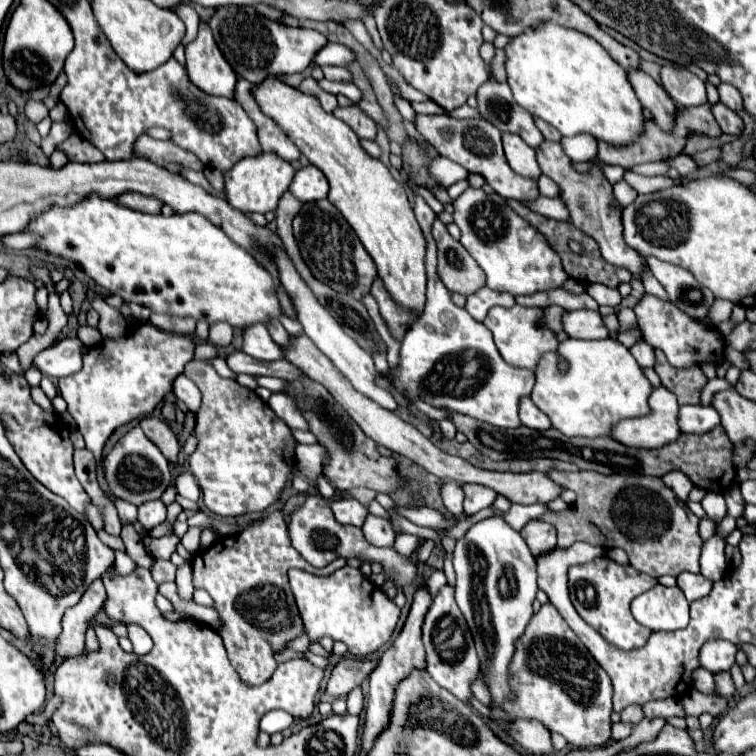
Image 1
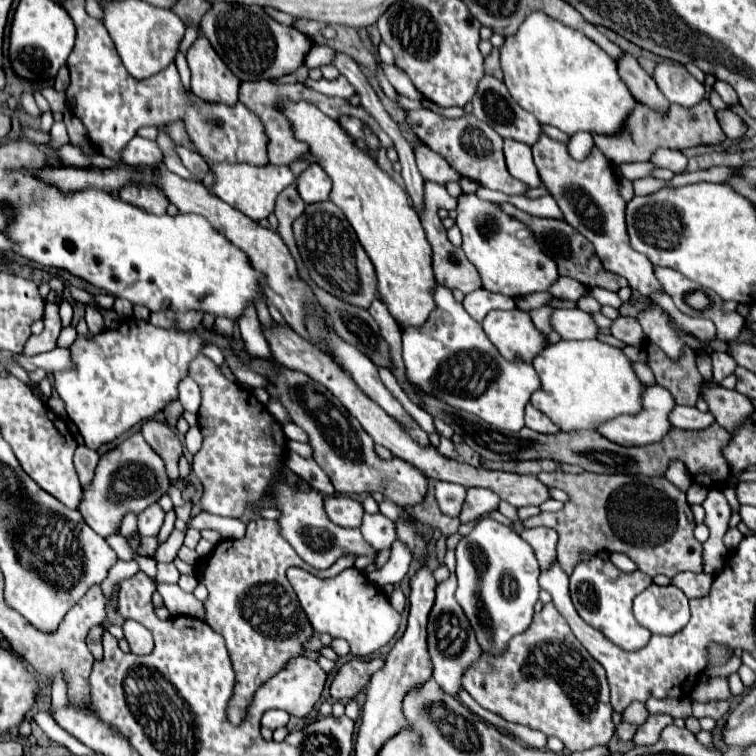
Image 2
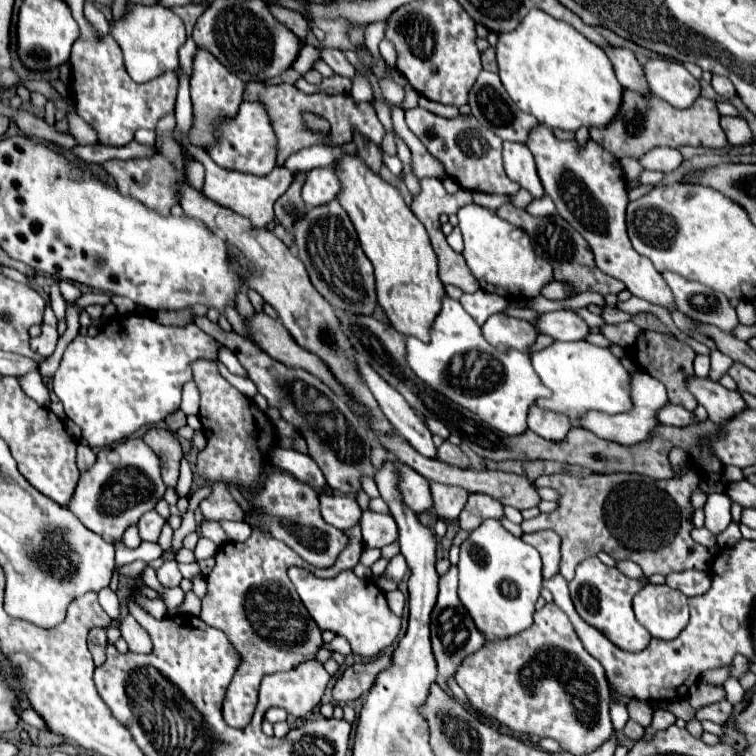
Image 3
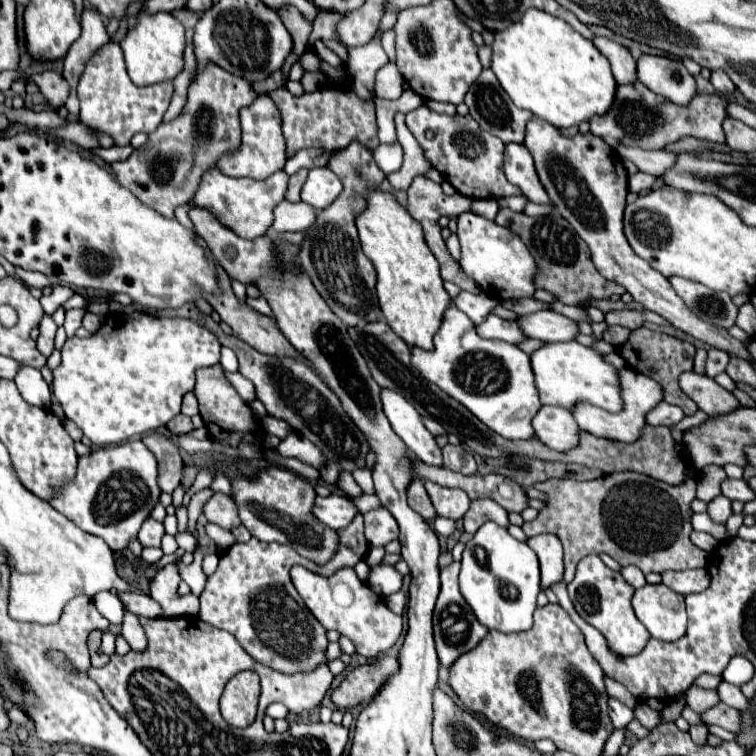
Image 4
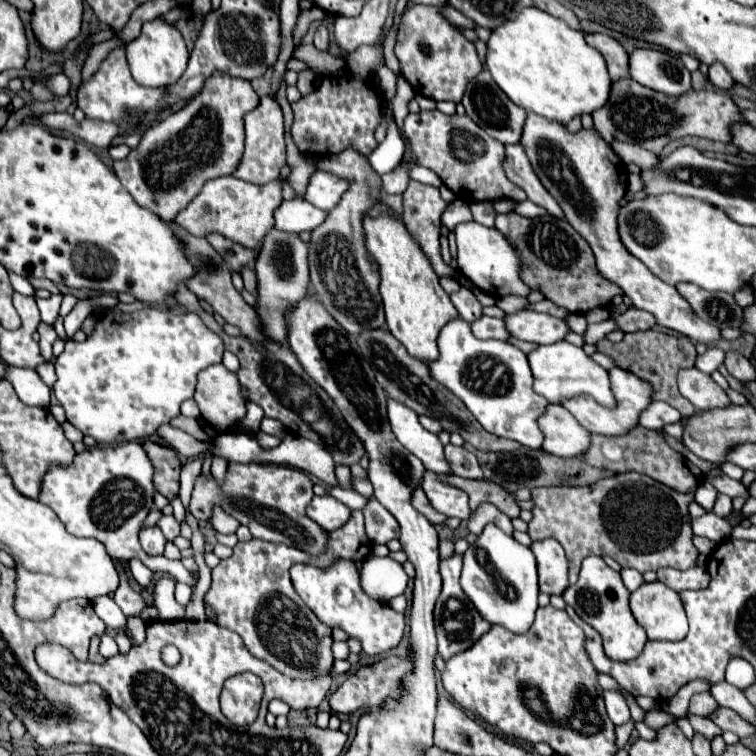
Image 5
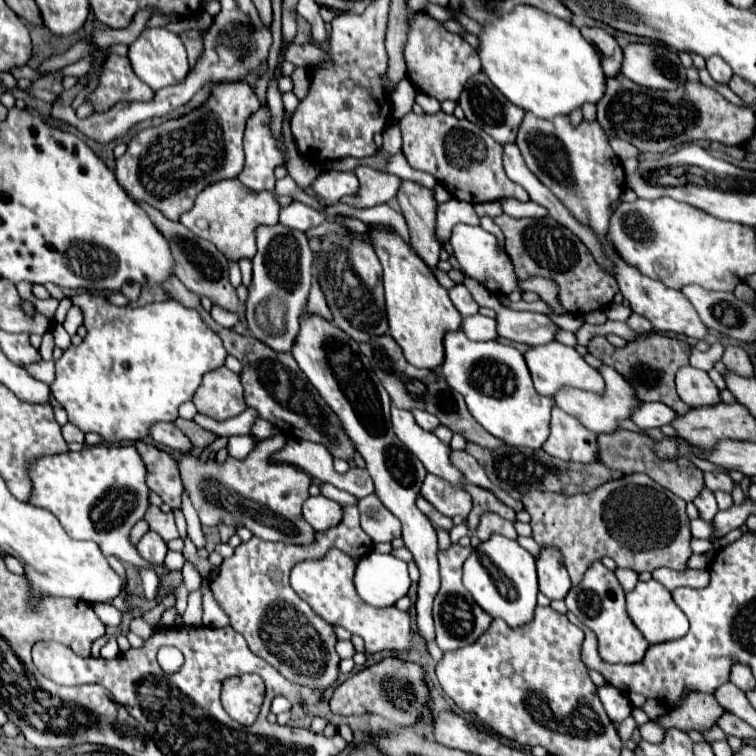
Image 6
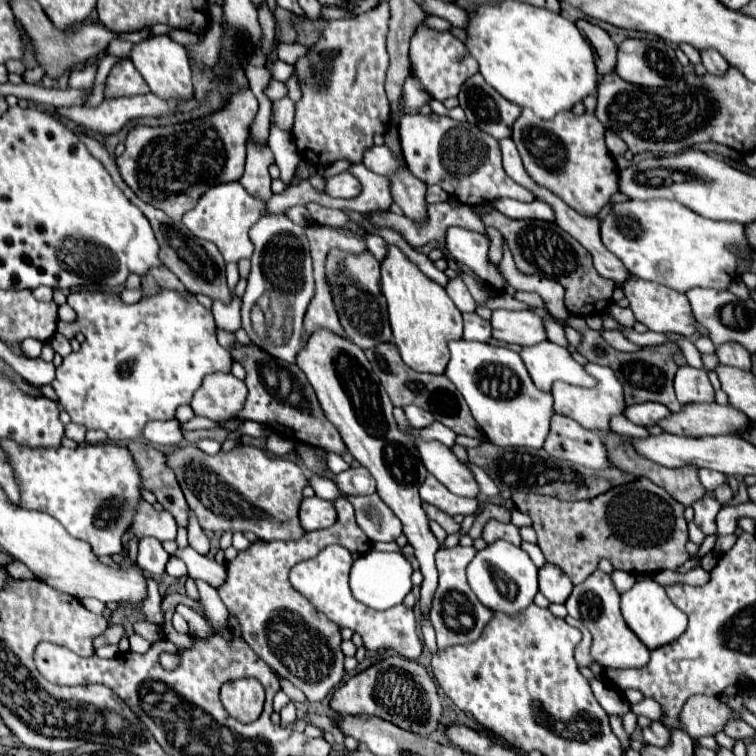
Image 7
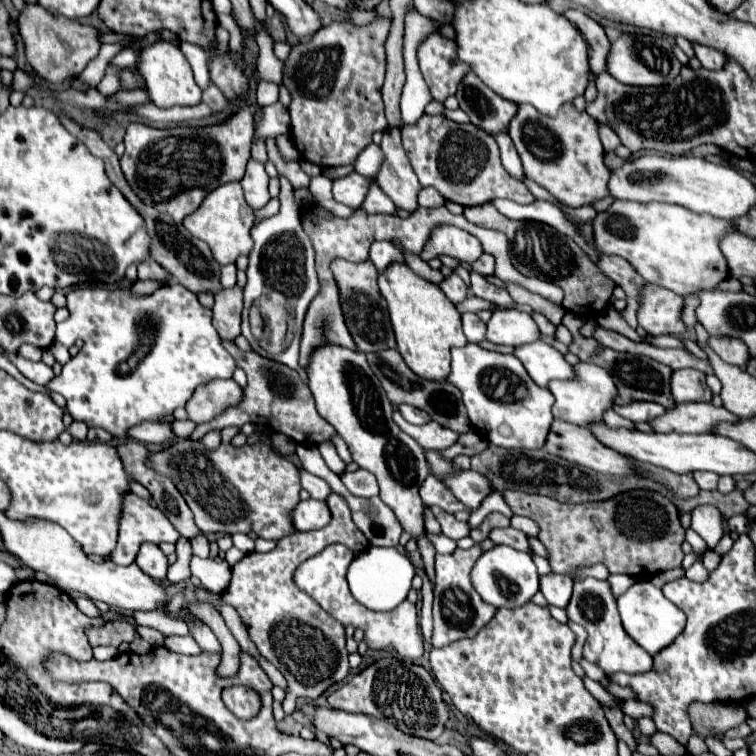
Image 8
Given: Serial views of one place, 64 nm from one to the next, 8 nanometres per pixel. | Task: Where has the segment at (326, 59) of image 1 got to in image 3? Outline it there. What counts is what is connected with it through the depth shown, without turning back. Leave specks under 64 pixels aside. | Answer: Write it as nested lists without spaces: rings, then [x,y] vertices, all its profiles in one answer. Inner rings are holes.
[[[306,44],[306,46],[300,50],[300,54],[298,54],[296,62],[292,64],[292,68],[298,70],[300,74],[306,74],[308,70],[312,70],[312,66],[316,64],[316,60],[320,60],[320,58],[322,58],[322,52],[320,52],[318,48]]]

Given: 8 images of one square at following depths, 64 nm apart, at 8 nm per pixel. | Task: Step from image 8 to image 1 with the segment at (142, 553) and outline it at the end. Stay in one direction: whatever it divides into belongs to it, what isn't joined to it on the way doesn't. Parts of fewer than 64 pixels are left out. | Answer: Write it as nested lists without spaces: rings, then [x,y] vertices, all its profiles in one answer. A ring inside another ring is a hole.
[[[148,500],[138,506],[138,520],[146,530],[166,520],[166,504],[162,500]]]

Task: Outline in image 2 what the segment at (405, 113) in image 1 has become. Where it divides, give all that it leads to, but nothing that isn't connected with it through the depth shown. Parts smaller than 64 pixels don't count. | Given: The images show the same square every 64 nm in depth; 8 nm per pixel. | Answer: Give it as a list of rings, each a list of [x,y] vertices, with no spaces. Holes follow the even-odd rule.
[[[377,59],[376,60],[376,64],[377,64],[377,68],[378,68],[378,81],[379,81],[379,85],[381,87],[381,89],[383,90],[383,92],[385,93],[385,95],[387,97],[389,97],[390,99],[393,100],[393,102],[399,106],[398,102],[397,102],[397,92],[396,90],[393,88],[393,86],[389,83],[387,77],[385,76],[382,67],[380,65],[380,60]]]

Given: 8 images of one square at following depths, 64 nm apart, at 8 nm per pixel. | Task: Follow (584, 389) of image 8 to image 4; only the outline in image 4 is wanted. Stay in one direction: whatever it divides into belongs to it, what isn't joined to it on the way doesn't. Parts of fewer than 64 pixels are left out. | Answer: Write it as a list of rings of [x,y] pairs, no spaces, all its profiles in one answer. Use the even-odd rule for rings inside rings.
[[[632,368],[620,370],[620,388],[622,388],[622,396],[624,396],[624,408],[616,414],[604,412],[602,408],[596,408],[590,404],[576,406],[576,412],[572,412],[572,416],[576,418],[580,430],[590,432],[597,437],[616,440],[616,442],[634,442],[642,436],[642,430],[646,426],[646,414],[664,400],[664,392],[662,392],[660,384],[656,384],[656,380],[652,380],[650,376],[644,376],[640,372],[634,372]]]

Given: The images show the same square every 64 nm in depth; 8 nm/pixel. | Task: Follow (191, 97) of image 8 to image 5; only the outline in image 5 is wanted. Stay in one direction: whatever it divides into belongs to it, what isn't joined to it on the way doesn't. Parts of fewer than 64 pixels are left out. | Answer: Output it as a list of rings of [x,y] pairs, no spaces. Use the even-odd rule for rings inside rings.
[[[156,18],[152,22],[146,22],[142,26],[140,36],[126,44],[126,58],[132,78],[140,86],[158,88],[158,86],[176,84],[176,80],[184,74],[184,68],[188,64],[188,48],[184,44],[182,32],[176,26],[164,22],[162,18]]]

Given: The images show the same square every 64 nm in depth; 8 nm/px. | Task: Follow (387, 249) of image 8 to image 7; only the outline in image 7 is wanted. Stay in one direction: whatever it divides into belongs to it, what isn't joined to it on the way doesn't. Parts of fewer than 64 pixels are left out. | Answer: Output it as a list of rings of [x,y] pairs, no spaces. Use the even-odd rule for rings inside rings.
[[[368,232],[362,240],[364,240],[366,246],[368,246],[368,250],[372,250],[372,254],[374,254],[378,260],[384,258],[384,254],[386,254],[386,242],[384,242],[380,236]]]

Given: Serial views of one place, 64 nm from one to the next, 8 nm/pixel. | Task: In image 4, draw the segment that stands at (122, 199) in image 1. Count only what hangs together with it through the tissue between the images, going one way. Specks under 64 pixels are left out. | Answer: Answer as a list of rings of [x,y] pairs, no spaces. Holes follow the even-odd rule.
[[[208,62],[200,72],[196,72],[194,82],[188,86],[188,102],[182,114],[168,124],[160,124],[152,134],[146,146],[138,148],[128,160],[124,162],[112,162],[110,168],[116,174],[116,180],[128,188],[140,202],[146,206],[158,210],[166,218],[174,218],[174,208],[180,204],[186,204],[196,194],[196,188],[200,184],[200,176],[204,174],[204,168],[216,166],[216,160],[220,158],[220,152],[230,152],[230,148],[236,148],[240,140],[240,128],[238,128],[238,112],[240,108],[248,106],[256,98],[256,92],[252,90],[252,84],[246,80],[240,80],[238,76],[232,76],[224,68],[216,66],[214,62]]]

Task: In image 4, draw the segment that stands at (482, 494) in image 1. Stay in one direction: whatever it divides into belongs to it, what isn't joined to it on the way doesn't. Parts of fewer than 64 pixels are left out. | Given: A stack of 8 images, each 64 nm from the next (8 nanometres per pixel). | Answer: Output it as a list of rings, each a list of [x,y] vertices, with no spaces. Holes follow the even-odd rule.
[[[488,498],[472,500],[468,512],[464,514],[464,530],[474,534],[488,520],[494,520],[496,524],[506,528],[508,526],[508,512],[500,504],[496,504],[494,500],[488,500]]]

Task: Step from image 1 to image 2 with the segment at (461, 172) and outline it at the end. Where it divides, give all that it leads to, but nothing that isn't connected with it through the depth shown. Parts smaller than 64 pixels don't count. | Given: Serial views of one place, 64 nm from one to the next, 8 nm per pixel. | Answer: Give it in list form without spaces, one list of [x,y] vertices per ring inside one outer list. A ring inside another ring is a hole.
[[[418,146],[416,148],[416,162],[418,162],[418,168],[420,168],[420,174],[426,178],[426,180],[432,180],[432,182],[438,182],[438,184],[448,184],[448,182],[458,182],[462,176],[458,172],[454,172],[450,168],[450,164],[436,152],[432,152],[430,148],[424,148],[424,146]]]

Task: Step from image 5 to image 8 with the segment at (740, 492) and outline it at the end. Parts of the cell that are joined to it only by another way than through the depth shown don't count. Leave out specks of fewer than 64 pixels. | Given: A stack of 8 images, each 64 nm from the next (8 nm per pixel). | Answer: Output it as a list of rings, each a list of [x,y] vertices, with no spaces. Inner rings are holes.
[[[694,472],[694,480],[702,490],[716,490],[716,484],[720,480],[718,474],[714,472]]]

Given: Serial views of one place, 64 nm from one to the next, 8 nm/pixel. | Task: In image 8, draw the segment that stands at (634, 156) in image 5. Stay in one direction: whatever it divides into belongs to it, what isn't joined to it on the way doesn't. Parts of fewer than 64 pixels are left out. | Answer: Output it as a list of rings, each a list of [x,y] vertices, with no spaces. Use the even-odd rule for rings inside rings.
[[[600,124],[600,140],[606,152],[614,152],[620,146],[620,138],[616,138],[616,134],[606,124]]]

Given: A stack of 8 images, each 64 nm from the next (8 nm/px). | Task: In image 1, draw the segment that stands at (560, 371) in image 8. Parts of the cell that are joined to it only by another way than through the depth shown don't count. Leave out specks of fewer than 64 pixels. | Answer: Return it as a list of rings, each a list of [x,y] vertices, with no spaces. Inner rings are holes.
[[[578,340],[560,342],[558,354],[570,362],[566,374],[556,372],[556,356],[546,354],[536,370],[536,386],[532,390],[534,404],[550,418],[552,426],[566,436],[610,436],[610,430],[624,418],[640,418],[652,412],[648,398],[654,390],[644,370],[638,366],[630,350],[614,340]]]

